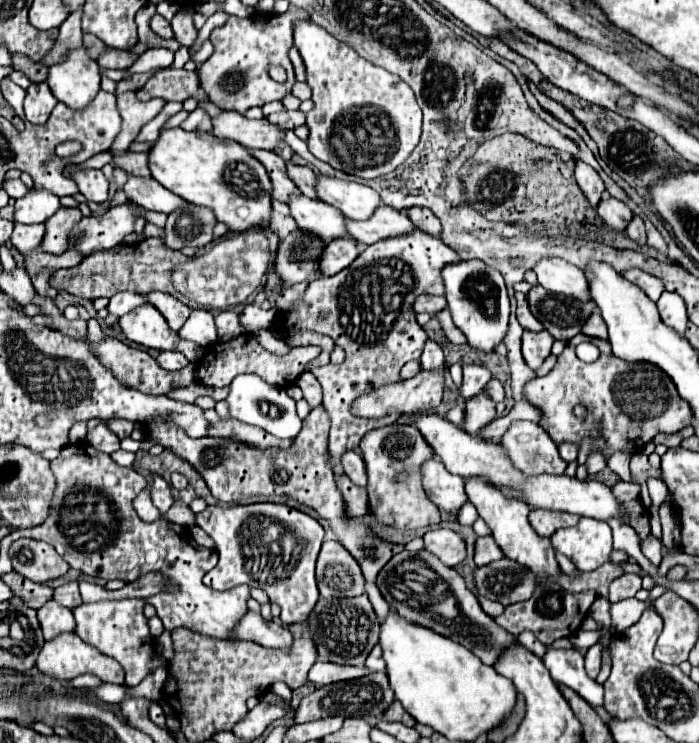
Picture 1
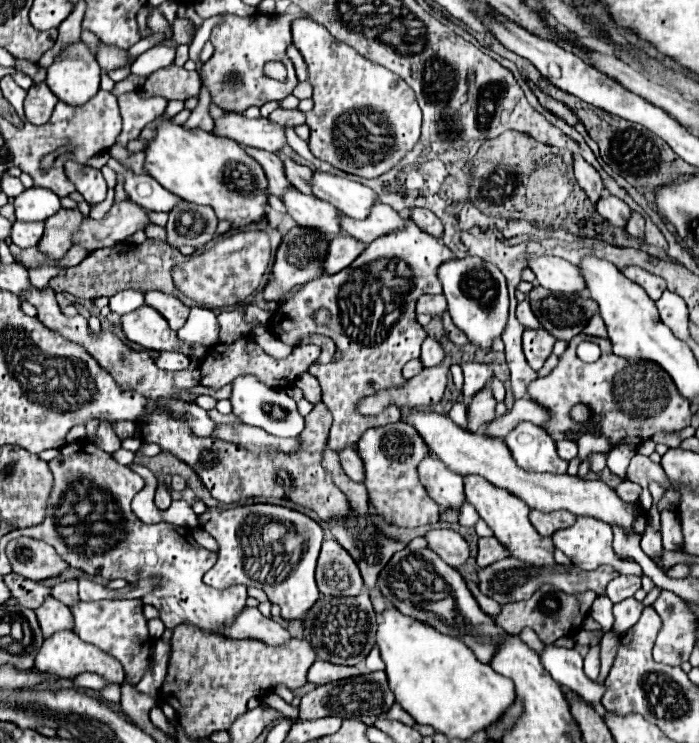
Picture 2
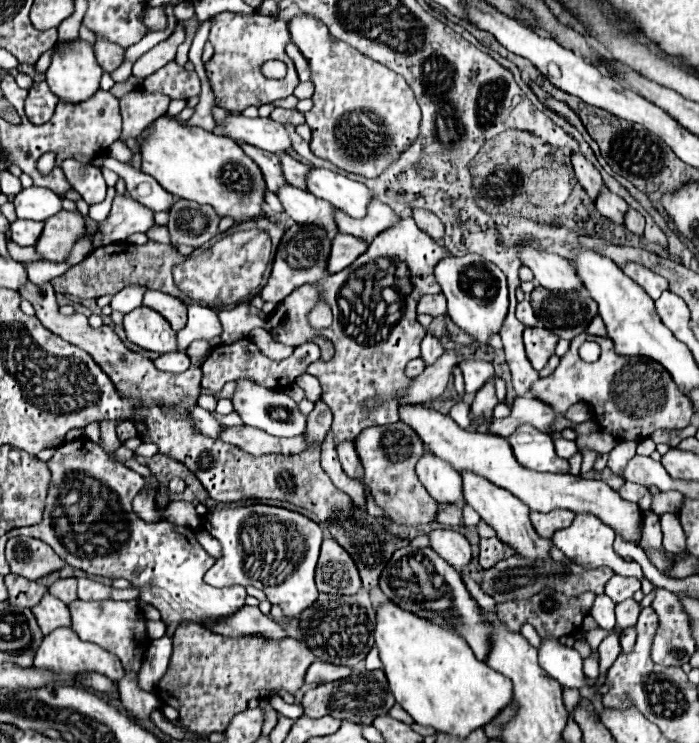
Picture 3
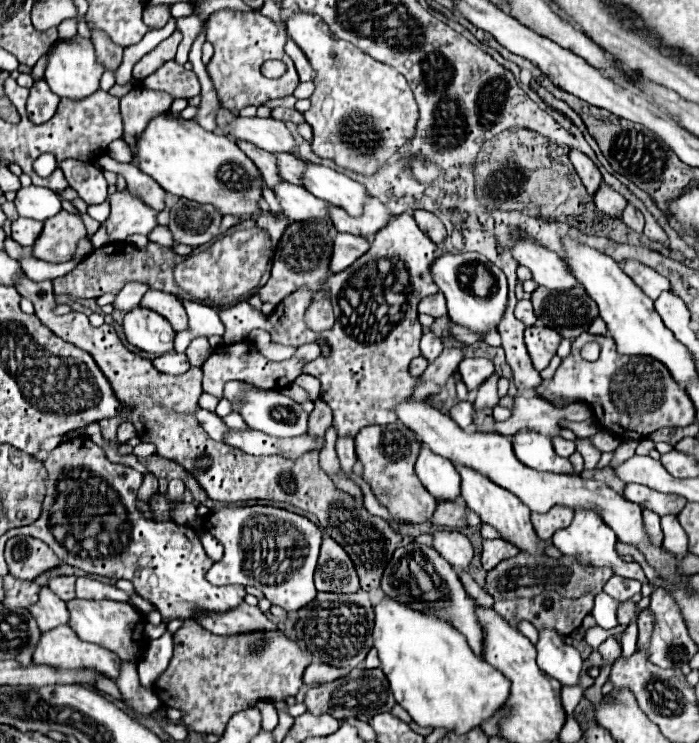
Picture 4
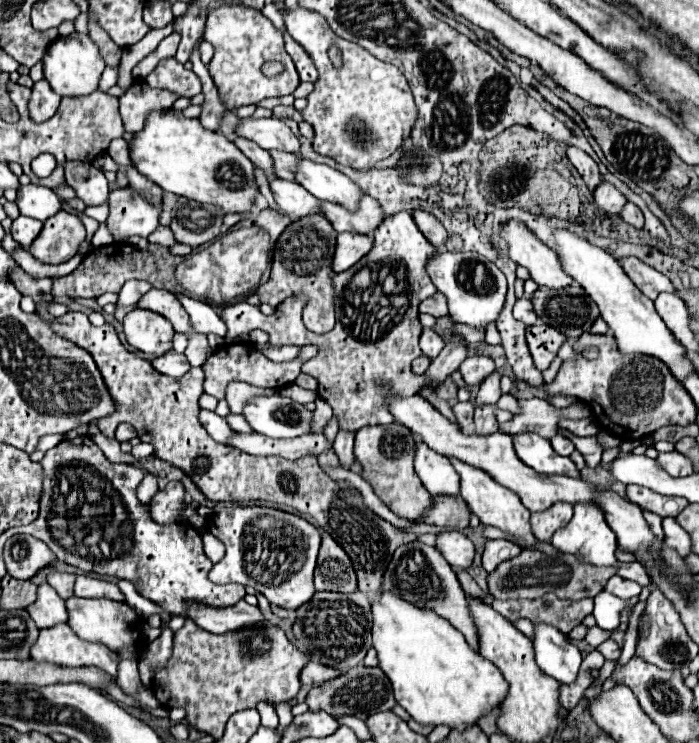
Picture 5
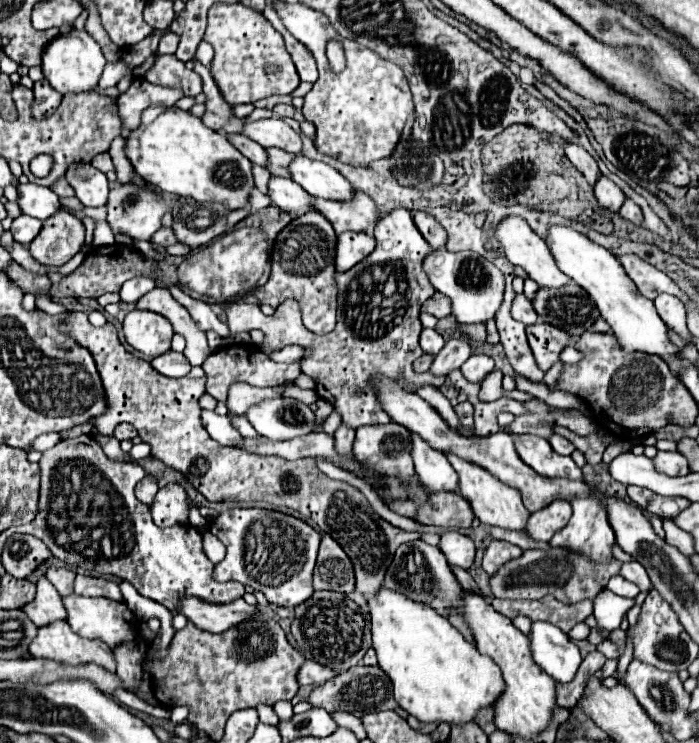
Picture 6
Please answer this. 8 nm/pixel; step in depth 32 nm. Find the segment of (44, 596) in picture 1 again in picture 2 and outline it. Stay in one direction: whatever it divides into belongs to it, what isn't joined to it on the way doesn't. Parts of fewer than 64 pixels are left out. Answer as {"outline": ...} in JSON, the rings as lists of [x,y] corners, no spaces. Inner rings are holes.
{"outline":[[[6,574],[4,582],[10,588],[12,600],[16,600],[16,604],[20,604],[24,608],[38,608],[44,602],[44,598],[50,594],[50,588],[46,588],[38,582],[26,580],[18,574]]]}

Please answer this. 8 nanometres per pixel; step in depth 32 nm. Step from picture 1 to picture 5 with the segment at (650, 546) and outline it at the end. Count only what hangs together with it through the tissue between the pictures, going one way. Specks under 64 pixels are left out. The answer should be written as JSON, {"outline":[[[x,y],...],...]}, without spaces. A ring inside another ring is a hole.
{"outline":[[[644,510],[643,516],[648,522],[648,525],[650,526],[650,529],[652,530],[652,533],[659,539],[664,539],[664,532],[662,529],[662,518],[658,516],[657,514],[654,514],[650,511]]]}

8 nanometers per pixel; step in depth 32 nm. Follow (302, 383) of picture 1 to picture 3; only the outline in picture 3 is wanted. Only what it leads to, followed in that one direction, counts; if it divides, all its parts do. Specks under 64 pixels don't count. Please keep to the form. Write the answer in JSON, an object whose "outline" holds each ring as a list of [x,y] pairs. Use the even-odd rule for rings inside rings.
{"outline":[[[302,374],[302,376],[298,376],[298,380],[294,380],[294,384],[300,386],[306,392],[306,398],[310,402],[318,402],[320,400],[320,382],[314,376]]]}

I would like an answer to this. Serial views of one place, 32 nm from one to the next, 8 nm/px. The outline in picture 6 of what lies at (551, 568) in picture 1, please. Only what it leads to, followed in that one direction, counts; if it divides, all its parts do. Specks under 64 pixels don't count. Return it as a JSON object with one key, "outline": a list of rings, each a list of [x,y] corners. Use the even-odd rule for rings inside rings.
{"outline":[[[446,452],[446,458],[454,466],[454,470],[458,472],[458,492],[472,504],[472,510],[482,524],[500,526],[504,530],[524,530],[526,532],[526,518],[530,516],[530,512],[524,508],[522,496],[516,488],[510,488],[508,484],[502,484],[496,476],[492,476],[482,466],[470,464],[470,462],[454,456],[454,454]]]}

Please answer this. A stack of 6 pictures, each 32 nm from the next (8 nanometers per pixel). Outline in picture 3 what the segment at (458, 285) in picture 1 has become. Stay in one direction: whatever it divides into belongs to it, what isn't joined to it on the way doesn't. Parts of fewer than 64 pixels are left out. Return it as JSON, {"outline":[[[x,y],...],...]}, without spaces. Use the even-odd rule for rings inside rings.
{"outline":[[[478,254],[448,256],[436,264],[434,278],[448,298],[448,316],[452,322],[472,334],[476,342],[488,344],[490,334],[500,332],[508,310],[508,286],[502,270]]]}

